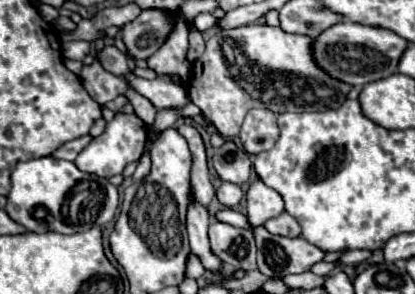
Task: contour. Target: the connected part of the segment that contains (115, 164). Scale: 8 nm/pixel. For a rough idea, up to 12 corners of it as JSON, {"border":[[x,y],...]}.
{"border":[[116,114],[74,164],[100,178],[144,152],[146,124]]}

